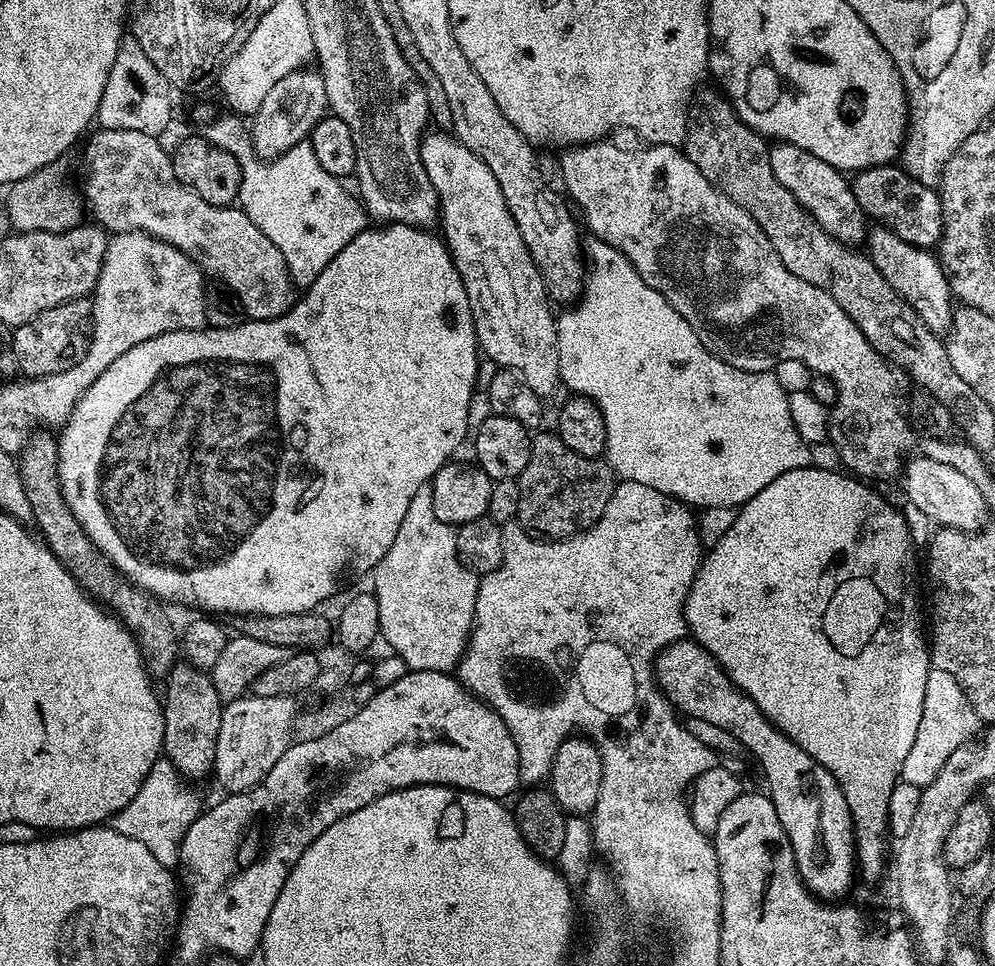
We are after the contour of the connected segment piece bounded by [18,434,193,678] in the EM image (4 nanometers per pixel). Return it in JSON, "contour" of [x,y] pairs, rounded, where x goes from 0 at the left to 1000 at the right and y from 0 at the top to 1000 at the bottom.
{"contour":[[[50,449],[28,452],[26,462],[18,470],[20,494],[26,503],[26,516],[30,516],[32,538],[37,542],[39,554],[47,565],[49,572],[66,586],[68,593],[80,604],[80,608],[96,622],[112,634],[137,661],[145,689],[153,702],[168,701],[177,690],[183,679],[183,659],[187,648],[191,648],[194,639],[190,630],[176,623],[166,623],[159,617],[145,613],[138,605],[131,604],[122,594],[103,569],[94,565],[90,553],[82,547],[82,540],[74,536],[74,528],[66,524],[66,516],[60,506],[60,492],[56,477],[57,454]]]}

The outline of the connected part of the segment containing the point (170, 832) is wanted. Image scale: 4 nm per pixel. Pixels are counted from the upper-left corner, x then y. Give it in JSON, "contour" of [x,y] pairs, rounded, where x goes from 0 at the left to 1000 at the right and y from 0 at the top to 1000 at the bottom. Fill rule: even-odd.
{"contour":[[[159,786],[155,793],[151,793],[151,801],[147,801],[143,814],[139,814],[139,822],[135,822],[135,826],[131,826],[131,830],[127,830],[127,834],[113,846],[112,856],[127,863],[127,867],[143,872],[143,876],[163,892],[163,896],[176,900],[181,894],[183,867],[203,840],[201,824],[192,815],[196,816],[170,787]]]}

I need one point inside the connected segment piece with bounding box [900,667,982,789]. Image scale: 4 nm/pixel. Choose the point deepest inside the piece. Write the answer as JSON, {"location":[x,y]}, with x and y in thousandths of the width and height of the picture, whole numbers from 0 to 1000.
{"location":[953,746]}

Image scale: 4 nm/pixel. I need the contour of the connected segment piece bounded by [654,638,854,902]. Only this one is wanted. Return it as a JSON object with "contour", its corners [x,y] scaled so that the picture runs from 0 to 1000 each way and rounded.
{"contour":[[[679,663],[671,671],[666,671],[659,680],[657,695],[664,716],[675,728],[680,738],[686,739],[691,745],[705,745],[715,747],[718,752],[726,752],[726,756],[738,760],[741,771],[756,777],[757,785],[764,790],[764,799],[772,811],[771,823],[775,824],[778,830],[782,851],[786,851],[790,859],[792,871],[798,880],[800,895],[812,922],[829,934],[851,929],[848,927],[856,915],[856,903],[858,907],[856,840],[850,834],[848,820],[838,804],[826,792],[818,789],[818,785],[814,785],[814,781],[810,781],[806,772],[802,772],[793,762],[782,757],[766,739],[766,735],[762,735],[758,726],[749,716],[745,716],[743,710],[729,698],[727,689],[698,663]]]}

